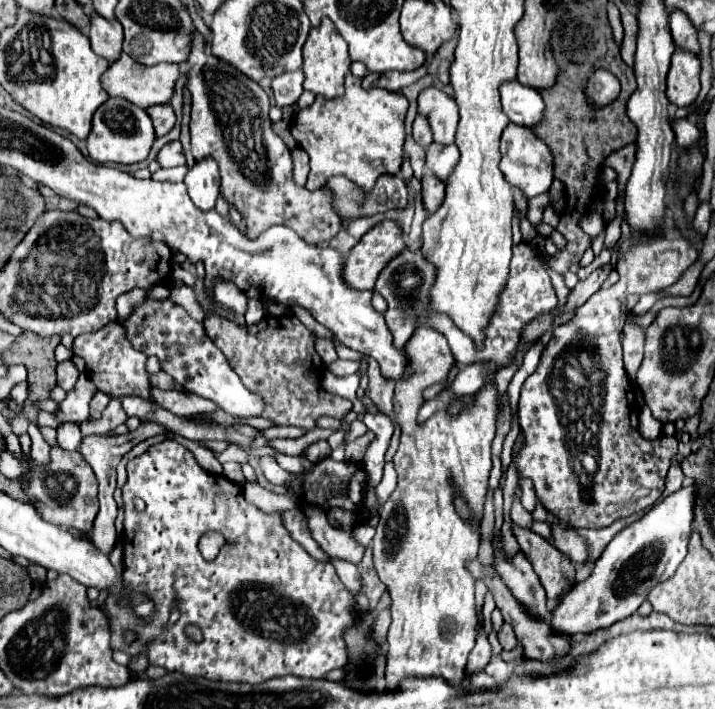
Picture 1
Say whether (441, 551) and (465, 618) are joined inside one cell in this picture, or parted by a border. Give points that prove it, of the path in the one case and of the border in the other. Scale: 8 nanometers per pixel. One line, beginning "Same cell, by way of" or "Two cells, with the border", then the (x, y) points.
Same cell, by way of (451, 600)

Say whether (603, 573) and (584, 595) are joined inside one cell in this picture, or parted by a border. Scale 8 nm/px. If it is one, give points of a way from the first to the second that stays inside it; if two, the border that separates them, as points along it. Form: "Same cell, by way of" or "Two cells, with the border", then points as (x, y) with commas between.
Same cell, by way of (590, 582)

